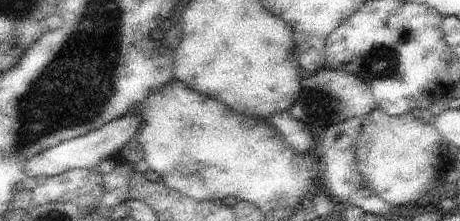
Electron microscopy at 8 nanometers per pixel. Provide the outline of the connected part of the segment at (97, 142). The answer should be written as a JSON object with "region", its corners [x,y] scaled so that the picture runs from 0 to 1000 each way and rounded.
{"region":[[[276,511],[265,534],[239,548],[235,561],[220,570],[215,584],[196,593],[183,615],[161,620],[104,679],[78,692],[52,738],[52,778],[57,796],[74,796],[96,814],[115,796],[126,796],[152,765],[202,765],[224,724],[259,706],[265,665],[274,661],[287,624],[298,624],[304,557],[307,525],[300,511]]]}

